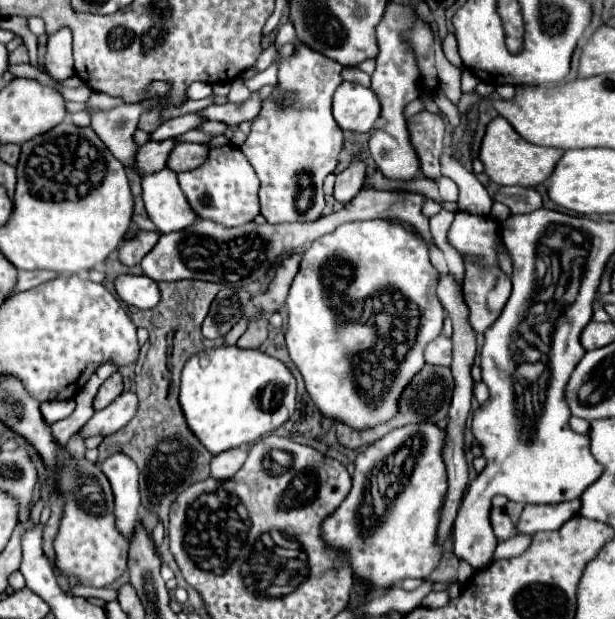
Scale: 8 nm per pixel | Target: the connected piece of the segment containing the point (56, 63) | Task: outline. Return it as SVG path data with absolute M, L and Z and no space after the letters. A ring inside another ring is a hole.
M63 28L63 30L55 32L53 36L49 36L43 70L57 84L61 84L63 80L75 76L73 54L71 54L71 40L69 40L69 30L67 28Z

